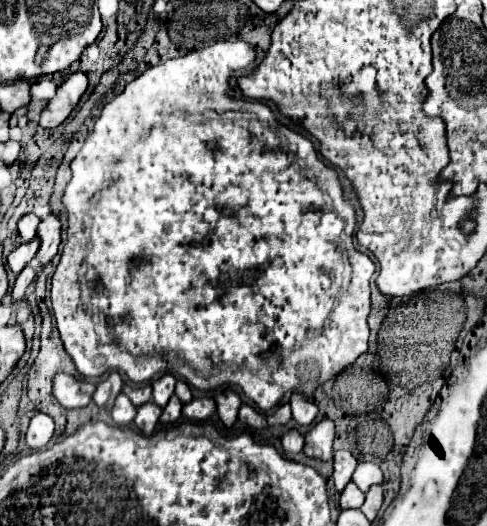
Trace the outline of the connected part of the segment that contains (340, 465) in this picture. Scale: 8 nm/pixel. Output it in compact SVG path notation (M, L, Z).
M350 450L334 452L334 484L338 492L342 492L346 484L352 480L356 466L358 466L358 458Z

